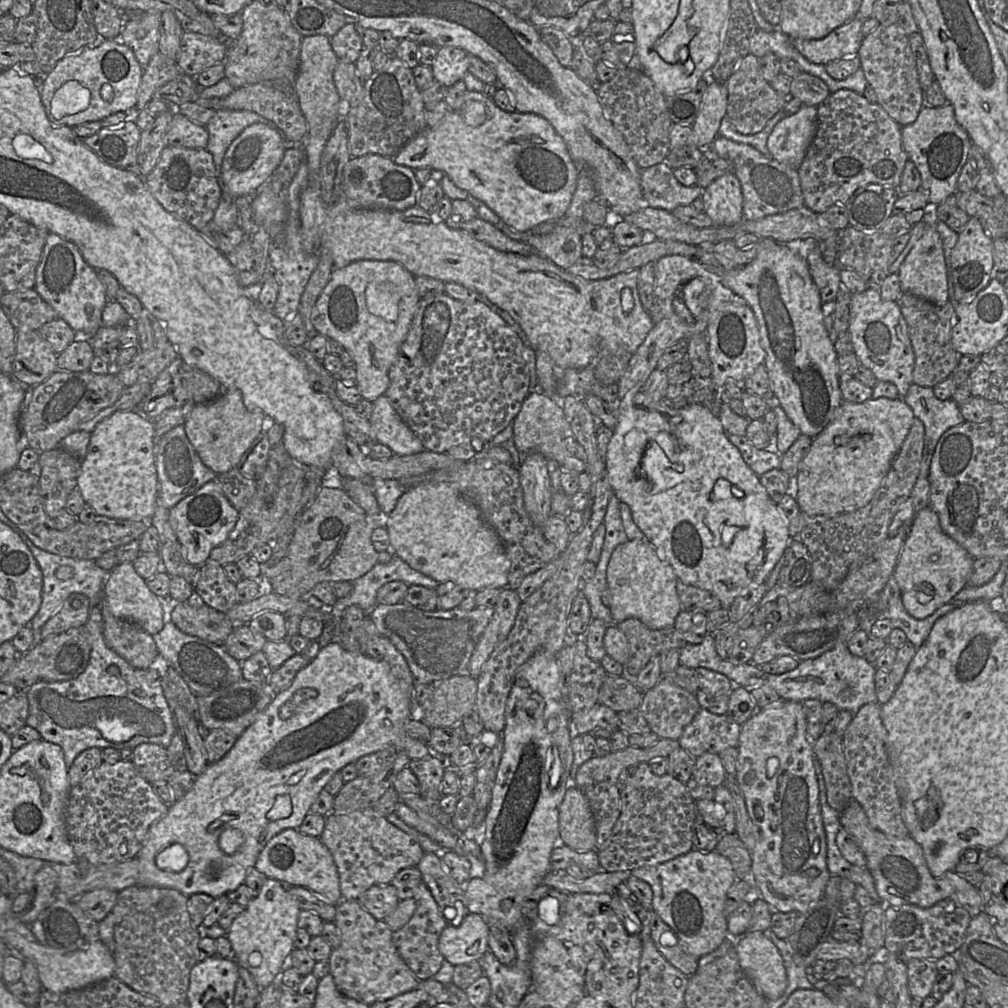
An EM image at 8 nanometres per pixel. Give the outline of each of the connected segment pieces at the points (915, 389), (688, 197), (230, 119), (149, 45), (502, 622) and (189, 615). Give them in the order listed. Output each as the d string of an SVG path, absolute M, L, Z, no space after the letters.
M911 384L903 399L915 417L924 424L924 448L918 478L928 478L932 457L940 437L948 429L964 423L965 419L959 405L952 399L938 399L933 387Z
M662 162L641 171L641 189L643 198L648 207L672 212L678 206L689 206L694 200L701 198L705 188L701 188L697 185L690 187L682 185L674 177L673 170L674 169L670 168L665 162Z
M221 109L215 110L214 115L205 125L208 132L208 143L206 150L208 150L212 157L215 165L215 175L222 189L223 183L221 180L221 164L223 161L224 154L230 143L248 126L254 123L267 123L272 125L268 120L258 115L255 112L248 110L228 110Z
M157 10L144 11L141 16L130 16L120 34L112 39L130 47L143 70L159 52L160 17L161 12Z
M501 589L494 614L484 629L468 664L468 674L477 678L494 649L503 642L512 630L522 601L516 590Z
M188 602L172 603L171 621L182 632L221 646L223 646L225 640L235 627L235 624L228 619L225 613L217 611L207 605L194 607Z

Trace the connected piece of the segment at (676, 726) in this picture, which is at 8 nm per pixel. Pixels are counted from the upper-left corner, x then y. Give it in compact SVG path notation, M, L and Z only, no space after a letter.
M661 677L658 683L644 692L643 701L639 708L646 719L651 732L660 739L678 740L684 728L691 723L694 716L701 709L696 695L677 686L666 678Z

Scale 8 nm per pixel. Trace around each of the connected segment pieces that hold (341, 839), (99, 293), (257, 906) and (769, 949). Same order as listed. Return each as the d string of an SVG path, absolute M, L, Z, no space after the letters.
M375 808L330 812L321 835L337 867L342 899L358 900L373 885L386 885L403 869L415 867L424 855L421 845Z
M48 233L36 268L35 290L75 332L92 337L101 326L102 312L108 301L105 286L97 271L88 265L78 248L54 233Z
M268 878L259 894L251 899L227 930L233 959L250 972L259 988L265 988L276 981L279 973L288 964L288 956L294 949L300 911L287 886L276 879Z
M746 932L737 938L734 947L741 968L757 991L769 1001L778 999L787 987L787 974L784 961L775 944L763 932Z

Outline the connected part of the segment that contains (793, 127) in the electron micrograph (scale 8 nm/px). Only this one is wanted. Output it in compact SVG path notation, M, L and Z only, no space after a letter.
M803 105L797 113L786 116L778 122L767 140L767 147L772 158L791 169L799 169L815 137L817 121L817 107Z

